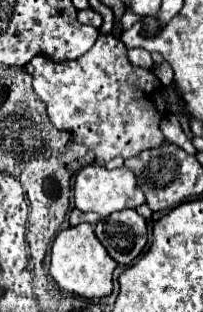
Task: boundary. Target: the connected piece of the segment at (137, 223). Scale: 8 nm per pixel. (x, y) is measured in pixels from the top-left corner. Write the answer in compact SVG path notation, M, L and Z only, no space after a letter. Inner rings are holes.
M134 209L112 213L96 223L96 237L118 265L132 265L146 245L146 221Z

